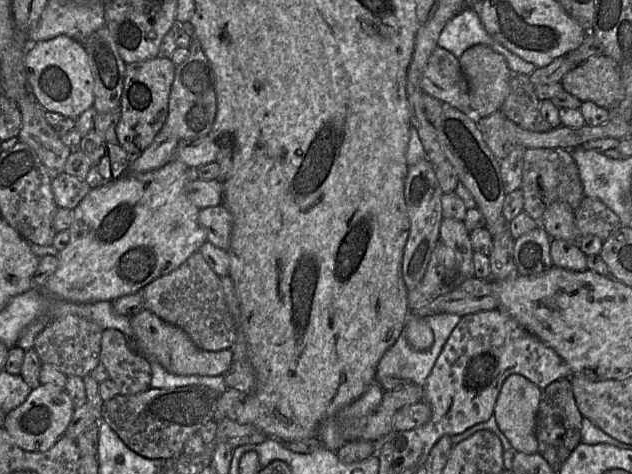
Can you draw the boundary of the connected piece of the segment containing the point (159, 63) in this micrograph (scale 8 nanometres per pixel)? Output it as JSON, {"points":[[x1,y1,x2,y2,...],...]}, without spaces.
{"points":[[161,56,126,65,121,118,116,126,116,134,120,145,131,155,132,160,151,145,167,120,176,68,171,58]]}

